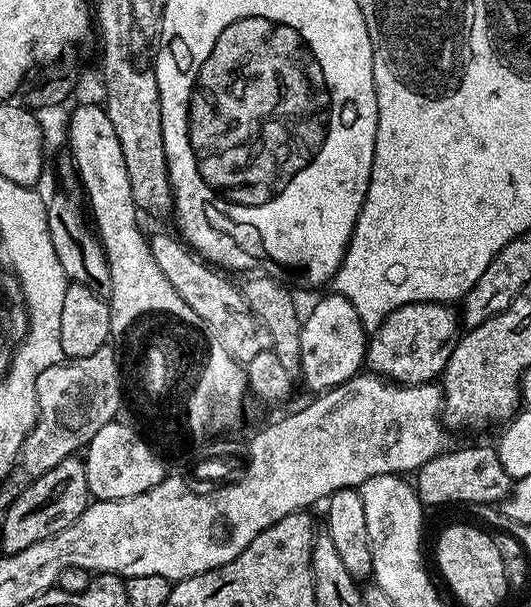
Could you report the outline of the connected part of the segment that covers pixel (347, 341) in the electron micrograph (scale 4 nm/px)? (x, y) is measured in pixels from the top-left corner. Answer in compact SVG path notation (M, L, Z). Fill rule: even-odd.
M328 294L304 317L301 325L300 353L302 366L300 383L310 388L310 393L320 394L346 384L362 371L365 362L367 330L351 302L336 294Z

